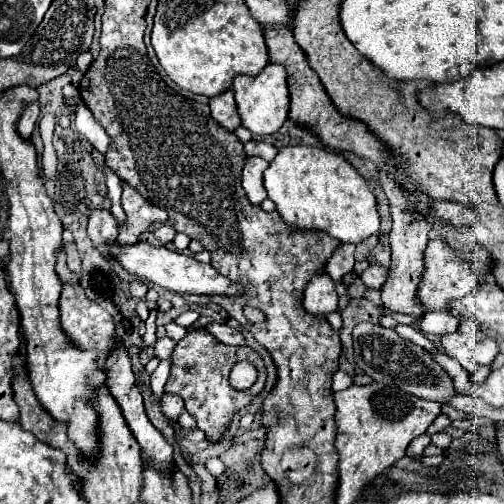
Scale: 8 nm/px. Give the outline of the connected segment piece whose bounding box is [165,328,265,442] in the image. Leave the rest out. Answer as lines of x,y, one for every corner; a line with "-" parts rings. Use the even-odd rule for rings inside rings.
199,328
191,330
181,342
177,342
171,354
171,376
165,384
165,392
181,396
185,400
185,410
197,420
197,426
207,434
207,440
215,442
225,432
233,414
243,406
247,406
251,398
261,392
263,384
265,384
265,366
263,360
253,352
253,348
223,344
215,340
209,332
-
241,360
247,360
257,368
257,380
247,390
235,390
229,384
231,368

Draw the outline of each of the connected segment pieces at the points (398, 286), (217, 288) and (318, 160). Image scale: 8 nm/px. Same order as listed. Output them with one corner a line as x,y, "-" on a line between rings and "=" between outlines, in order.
379,174
383,192
389,200
391,206
391,218
393,218
393,228
389,234
389,246
391,246
391,268
389,268
389,280
387,284
381,288
381,302
385,308
393,310
393,312
403,312
403,314
411,314
413,318
419,318
425,310
417,304
415,300
415,290
421,282
421,272
423,272
423,250
427,246
429,240
429,230
431,224
427,222
427,218
419,212
419,208
409,200
409,196
397,186
397,182
389,176
389,174
=
119,242
109,244
109,254
115,258
127,272
137,274
153,284
159,284
171,292
191,292
191,294
223,294
223,296
239,296
243,288
229,278
223,278
211,264
201,264
183,252
167,250
165,246
151,246
147,242
137,242
133,246
121,246
=
285,146
265,170
267,198
275,202
287,226
297,230
327,232
339,242
359,244
379,230
375,196
357,170
339,154
323,148

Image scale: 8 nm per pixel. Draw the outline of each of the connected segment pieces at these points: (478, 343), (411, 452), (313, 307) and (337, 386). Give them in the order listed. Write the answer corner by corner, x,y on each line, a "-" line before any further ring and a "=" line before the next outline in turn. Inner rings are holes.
483,332
445,334
441,336
439,348
455,358
467,372
473,372
475,366
489,366
499,352
497,342
=
427,434
417,436
417,438
409,444
409,448
407,448
407,456
411,456
411,458
419,458
419,456
423,454
423,450
429,446
429,442
431,442
431,438
429,438
=
321,274
309,282
303,306
313,316
327,316
337,310
337,292
329,274
=
337,370
335,372
335,376
333,376
333,390
337,392
337,390
345,390
345,388
349,388
353,384
353,378
347,374
347,372
343,372
343,370

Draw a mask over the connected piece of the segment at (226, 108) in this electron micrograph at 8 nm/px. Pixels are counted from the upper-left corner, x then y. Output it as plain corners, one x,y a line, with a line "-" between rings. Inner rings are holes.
227,90
215,98
209,100
209,108
211,108
211,116
217,124
221,124
227,130
235,130
241,122
239,122
239,114
237,114
237,106
235,106
235,98
233,92

